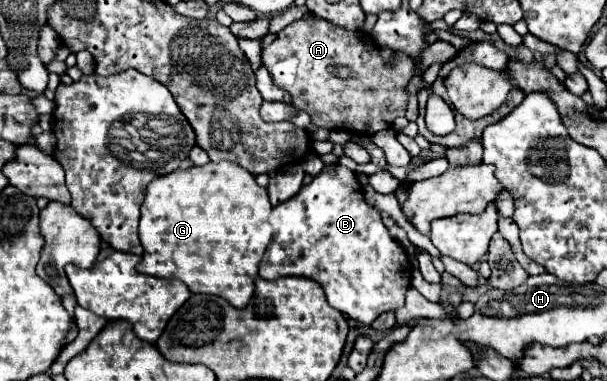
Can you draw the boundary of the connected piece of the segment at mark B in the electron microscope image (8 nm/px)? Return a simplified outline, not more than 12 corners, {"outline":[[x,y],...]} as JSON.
{"outline":[[334,163],[272,207],[262,279],[308,277],[370,325],[406,249]]}

